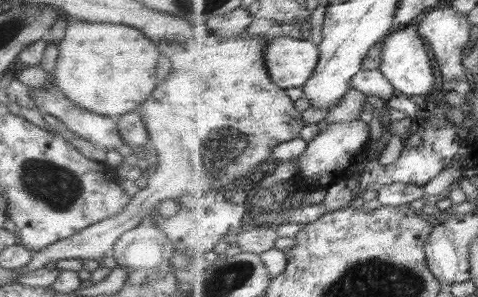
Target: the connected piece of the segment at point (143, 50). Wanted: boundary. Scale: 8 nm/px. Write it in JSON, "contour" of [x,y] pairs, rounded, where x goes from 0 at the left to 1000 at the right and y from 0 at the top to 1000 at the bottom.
{"contour":[[[138,81],[130,128],[117,141],[121,189],[103,249],[115,290],[155,357],[197,384],[243,401],[287,370],[331,276],[322,263],[331,168],[297,108],[251,81]]]}

